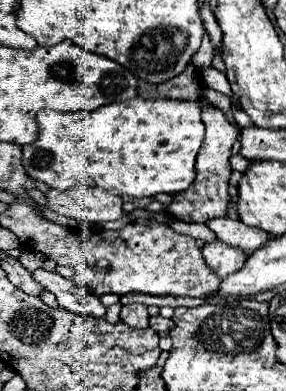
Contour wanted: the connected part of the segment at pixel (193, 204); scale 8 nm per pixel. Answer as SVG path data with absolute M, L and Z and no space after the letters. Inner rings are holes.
M210 106L202 112L202 120L206 124L206 136L204 136L204 142L202 142L202 148L200 148L200 154L196 160L196 172L198 172L196 184L194 184L194 188L174 194L172 202L164 208L164 212L182 222L206 224L212 218L226 216L228 202L230 202L230 182L228 180L232 174L230 156L232 156L232 146L238 140L238 130L214 106Z

